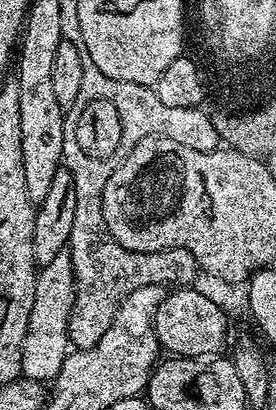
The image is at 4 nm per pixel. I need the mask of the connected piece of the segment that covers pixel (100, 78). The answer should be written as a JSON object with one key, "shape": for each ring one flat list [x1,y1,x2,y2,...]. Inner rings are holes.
{"shape":[[80,47,80,61,84,65,84,79,90,79,90,95,98,95,98,91,103,95,110,95,111,100,120,108,120,113,124,113,126,127,122,128,122,138,125,146,135,146,144,137,158,136,160,139,171,139,180,141,180,145,188,145,188,149,200,149,201,151,217,151,220,147,218,137,218,124,212,118,205,115,205,110,193,107,192,109,175,109,160,102,160,97,156,97,153,87,141,87,132,85,128,81,116,81,104,77,96,65,92,65,92,57,88,57,88,49]]}

